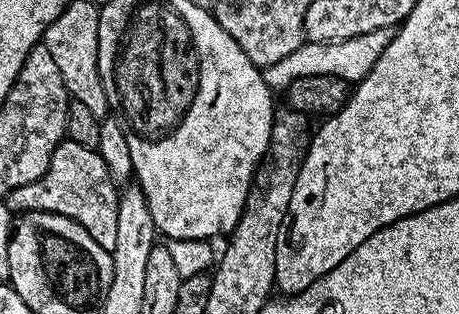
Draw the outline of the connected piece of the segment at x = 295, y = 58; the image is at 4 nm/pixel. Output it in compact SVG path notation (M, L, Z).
M382 28L369 30L369 34L357 34L357 38L349 38L345 42L304 42L300 48L293 50L293 54L281 58L281 62L273 62L273 66L262 69L262 74L273 90L286 90L297 78L314 76L339 76L348 82L358 82L367 77L381 54L385 54L392 35L392 29Z

